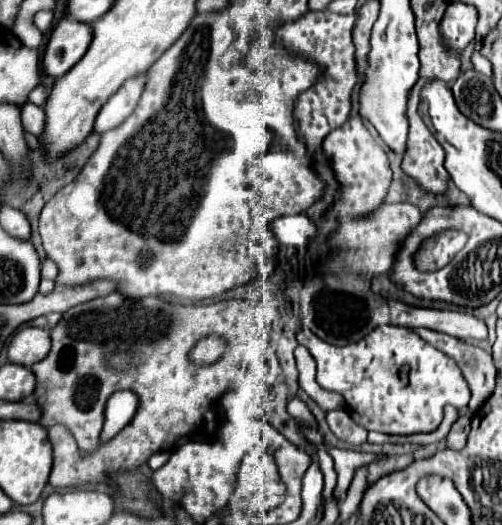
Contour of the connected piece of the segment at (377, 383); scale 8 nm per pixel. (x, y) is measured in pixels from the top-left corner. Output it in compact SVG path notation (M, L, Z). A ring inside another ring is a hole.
M375 327L367 337L347 347L329 345L309 329L299 329L297 341L309 349L317 363L317 383L323 389L341 393L347 411L367 431L397 435L435 431L443 419L445 405L461 409L471 399L457 363L407 327ZM403 363L411 367L407 383L397 375Z

